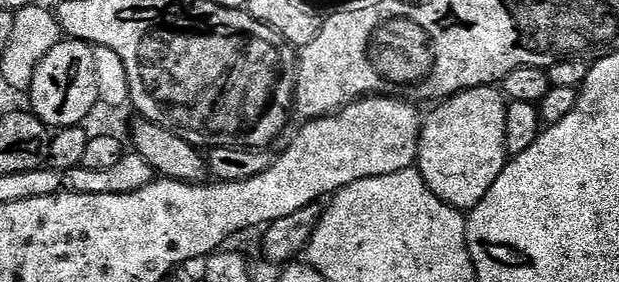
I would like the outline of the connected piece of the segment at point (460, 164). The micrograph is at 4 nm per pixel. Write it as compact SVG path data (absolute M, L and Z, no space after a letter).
M494 86L471 87L436 107L439 108L421 123L417 170L441 201L451 207L470 209L489 193L493 181L509 162L505 145L507 103Z

